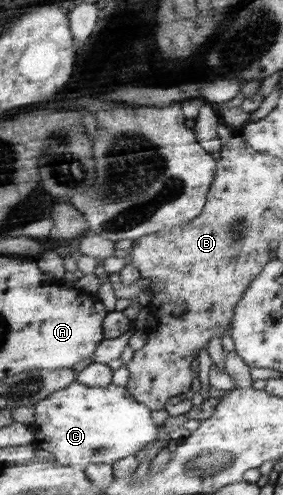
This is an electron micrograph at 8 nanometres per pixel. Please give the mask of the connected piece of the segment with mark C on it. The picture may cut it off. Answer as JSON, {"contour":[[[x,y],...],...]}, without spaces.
{"contour":[[[73,381],[34,404],[35,420],[29,428],[35,435],[37,449],[55,455],[63,466],[87,469],[93,464],[115,464],[130,454],[137,454],[158,439],[158,425],[151,409],[137,402],[125,387],[111,383],[105,387],[85,386]]]}

